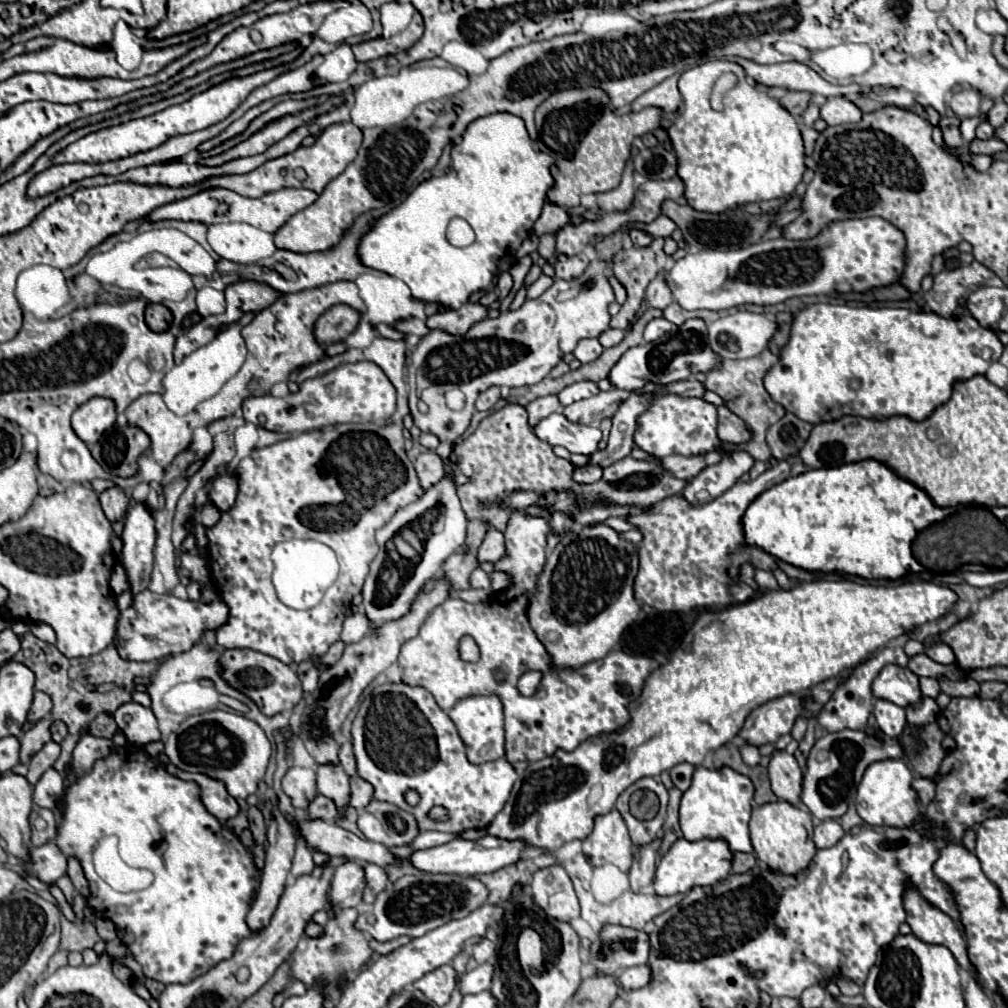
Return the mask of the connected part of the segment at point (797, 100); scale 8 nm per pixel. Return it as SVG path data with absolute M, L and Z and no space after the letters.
M789 91L785 97L779 99L779 103L797 119L809 107L809 101L811 101L811 95L807 91Z

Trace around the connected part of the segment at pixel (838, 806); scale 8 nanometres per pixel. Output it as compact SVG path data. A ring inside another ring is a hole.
M853 729L823 735L821 739L815 741L807 759L807 771L803 777L801 793L803 805L819 819L841 817L847 811L847 805L851 803L851 791L857 789L859 781L863 779L863 773L867 771L867 765L887 759L903 759L903 749L899 749L897 739L879 741L877 737Z

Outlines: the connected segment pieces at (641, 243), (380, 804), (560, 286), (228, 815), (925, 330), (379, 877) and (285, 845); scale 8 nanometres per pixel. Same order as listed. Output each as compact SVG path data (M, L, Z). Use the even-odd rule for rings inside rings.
M631 229L631 231L629 231L629 237L631 237L633 245L637 245L637 247L649 247L651 241L653 241L653 239L647 235L647 231L643 231L643 229Z
M371 801L357 819L357 827L369 841L383 845L411 845L417 835L415 817L385 801Z
M593 259L587 271L579 277L579 281L555 279L555 283L541 297L525 299L525 303L517 311L505 311L495 319L483 319L461 337L443 331L431 331L421 339L419 347L411 353L411 363L407 367L409 411L413 423L423 433L433 433L439 439L439 447L435 453L443 461L451 455L455 441L467 431L475 411L475 399L483 389L489 389L491 385L535 385L541 379L545 379L549 371L561 361L561 357L571 353L581 339L599 337L599 333L603 333L609 327L607 307L615 301L615 295L603 271L605 263ZM517 321L525 323L523 333L513 333L513 325ZM417 369L429 373L429 387L419 389ZM455 385L459 385L459 391L467 399L461 411L451 411L445 403L445 393ZM417 399L423 399L427 403L427 415L421 415L417 411Z
M169 765L169 771L181 779L187 779L187 781L195 781L199 787L201 787L201 801L205 805L205 809L215 815L219 821L227 821L227 819L233 819L237 813L239 813L239 805L237 801L227 793L225 785L217 779L211 779L207 775L201 775L201 773L185 773L185 771L179 771L177 767Z
M817 303L795 315L791 339L783 347L779 363L765 375L765 389L785 407L785 411L813 425L835 421L841 415L875 419L907 415L921 421L951 397L953 381L971 379L973 375L987 371L985 361L981 359L983 347L993 349L993 359L999 359L1003 353L1003 343L995 331L983 329L971 313L965 313L961 319L943 319L935 313L913 313L907 309L869 309Z
M367 863L363 867L363 871L365 871L365 893L363 893L363 901L365 903L373 903L375 901L375 895L385 889L387 875L385 875L385 871L379 865L371 865L371 863Z
M275 807L273 811L273 821L267 829L267 839L269 839L269 847L267 847L267 859L265 859L265 867L263 867L263 873L261 873L261 885L259 885L259 891L257 891L257 897L247 913L247 925L251 929L251 933L259 933L259 929L263 929L263 925L267 925L267 921L271 921L275 909L277 909L277 903L279 903L279 897L283 895L283 887L285 887L285 877L291 869L291 859L293 859L293 853L295 853L295 831L291 829L291 823L283 817L283 813Z

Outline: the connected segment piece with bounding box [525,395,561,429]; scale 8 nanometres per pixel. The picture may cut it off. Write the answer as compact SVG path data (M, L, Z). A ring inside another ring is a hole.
M547 395L547 397L539 397L539 399L531 401L525 409L529 413L529 427L533 429L535 421L541 421L543 417L547 417L551 413L559 413L561 405L559 405L557 395Z

